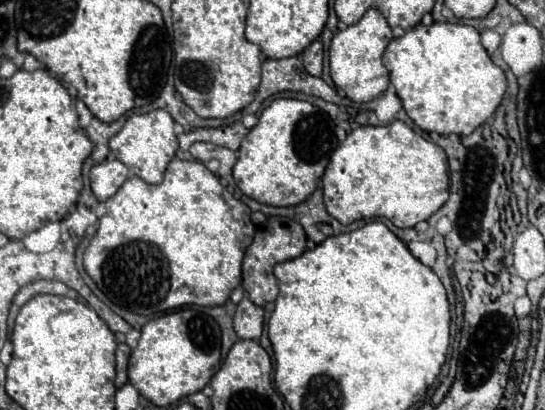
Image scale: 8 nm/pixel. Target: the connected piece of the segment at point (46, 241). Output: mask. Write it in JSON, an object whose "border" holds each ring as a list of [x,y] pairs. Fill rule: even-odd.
{"border":[[[51,222],[51,224],[45,224],[43,228],[31,232],[29,236],[23,238],[23,244],[27,250],[31,252],[51,252],[59,242],[59,222]]]}

